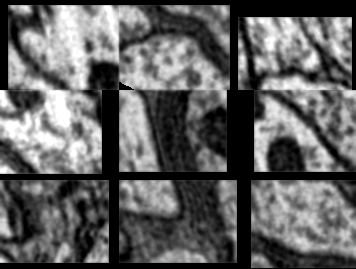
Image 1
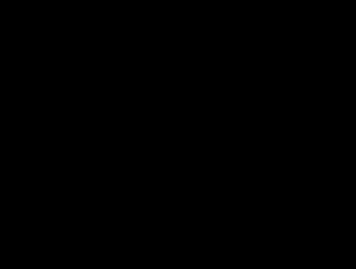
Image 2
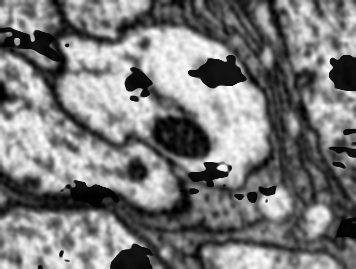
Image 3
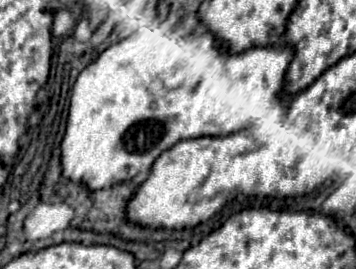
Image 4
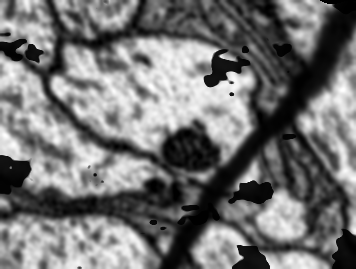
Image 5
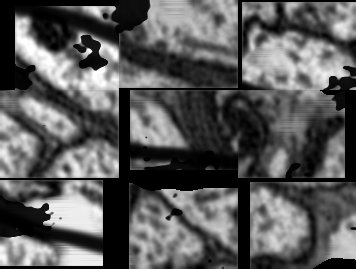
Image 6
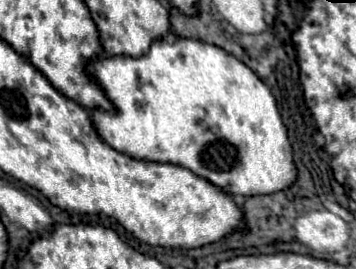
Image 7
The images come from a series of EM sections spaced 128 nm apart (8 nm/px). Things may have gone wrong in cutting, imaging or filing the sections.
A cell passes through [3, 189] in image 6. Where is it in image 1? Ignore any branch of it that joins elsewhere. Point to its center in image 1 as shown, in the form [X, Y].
[275, 32]

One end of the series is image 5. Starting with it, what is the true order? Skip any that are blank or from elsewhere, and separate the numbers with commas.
5, 3, 4, 7, 1, 6

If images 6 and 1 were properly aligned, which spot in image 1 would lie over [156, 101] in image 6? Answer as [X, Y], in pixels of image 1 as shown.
[141, 104]

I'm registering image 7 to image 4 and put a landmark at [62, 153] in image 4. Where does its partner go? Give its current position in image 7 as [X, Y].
[278, 158]

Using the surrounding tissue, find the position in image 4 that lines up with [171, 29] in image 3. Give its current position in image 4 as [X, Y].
[191, 33]

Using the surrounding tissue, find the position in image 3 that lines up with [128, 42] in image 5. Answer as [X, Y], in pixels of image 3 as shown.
[121, 24]

